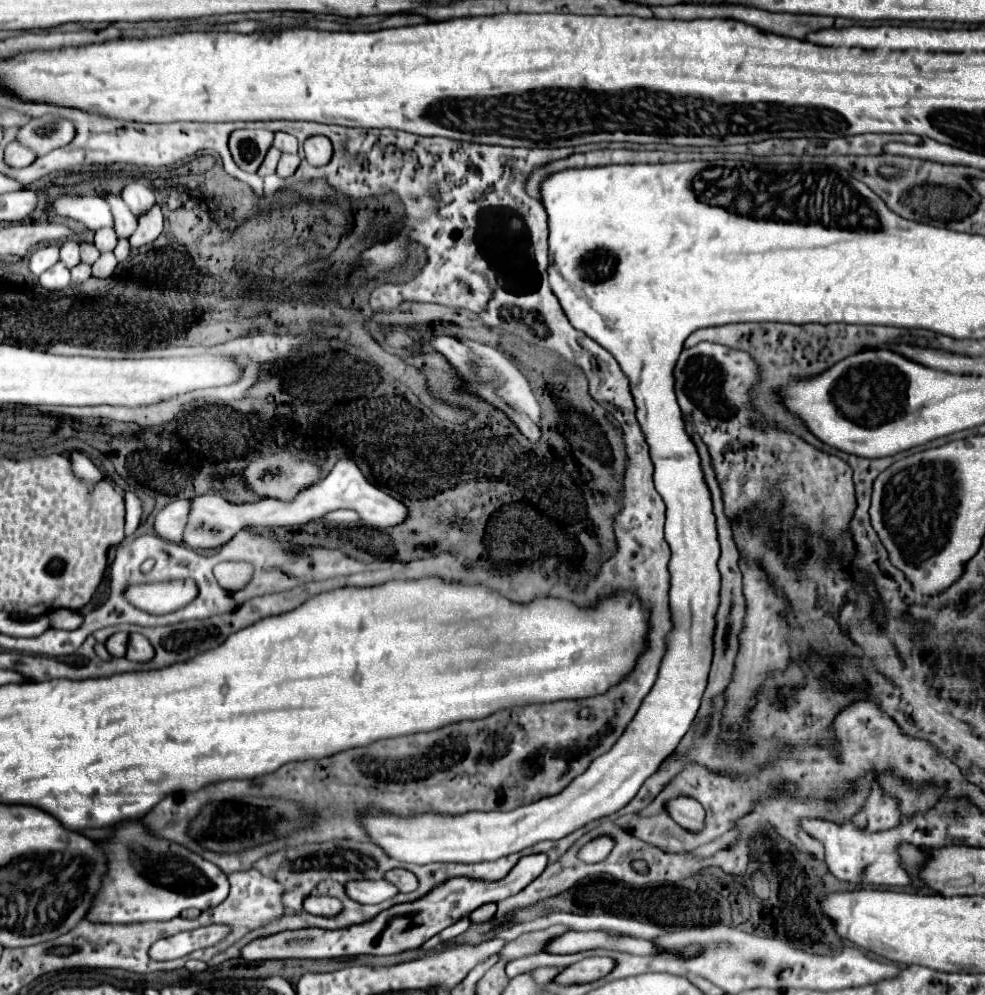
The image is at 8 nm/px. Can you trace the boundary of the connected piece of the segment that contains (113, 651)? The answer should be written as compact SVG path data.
M115 632L111 638L107 638L105 648L111 656L125 656L125 642L127 642L127 632Z

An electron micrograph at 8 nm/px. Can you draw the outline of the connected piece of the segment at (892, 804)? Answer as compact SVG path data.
M873 782L873 790L867 798L867 804L863 808L863 812L859 812L853 818L853 824L861 830L867 832L883 832L883 830L891 830L899 824L899 806L895 798L887 798L879 784Z

